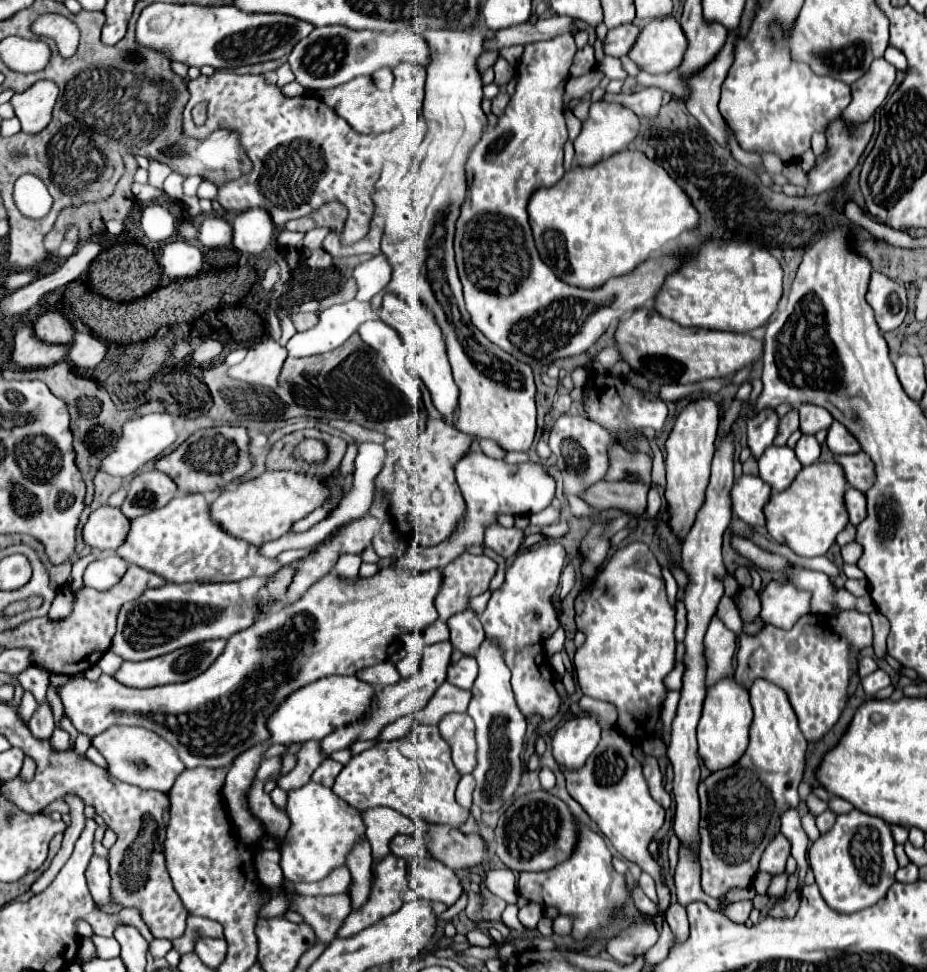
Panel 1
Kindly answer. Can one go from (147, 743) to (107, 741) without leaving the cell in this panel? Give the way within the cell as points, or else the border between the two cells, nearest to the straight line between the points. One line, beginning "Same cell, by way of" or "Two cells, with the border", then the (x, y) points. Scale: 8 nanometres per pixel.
Same cell, by way of (127, 747)

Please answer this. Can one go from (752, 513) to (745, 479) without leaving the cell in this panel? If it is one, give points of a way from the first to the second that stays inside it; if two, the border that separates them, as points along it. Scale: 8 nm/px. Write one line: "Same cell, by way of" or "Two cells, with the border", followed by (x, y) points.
Same cell, by way of (745, 496)

